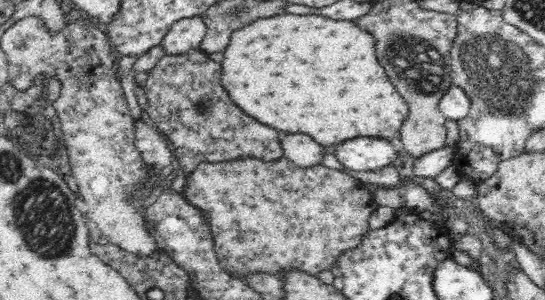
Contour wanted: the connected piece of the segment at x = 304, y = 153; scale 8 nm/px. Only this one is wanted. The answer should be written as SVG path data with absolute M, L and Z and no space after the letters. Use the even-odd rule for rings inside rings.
M286 134L281 139L284 157L302 168L322 165L326 148L304 134Z

